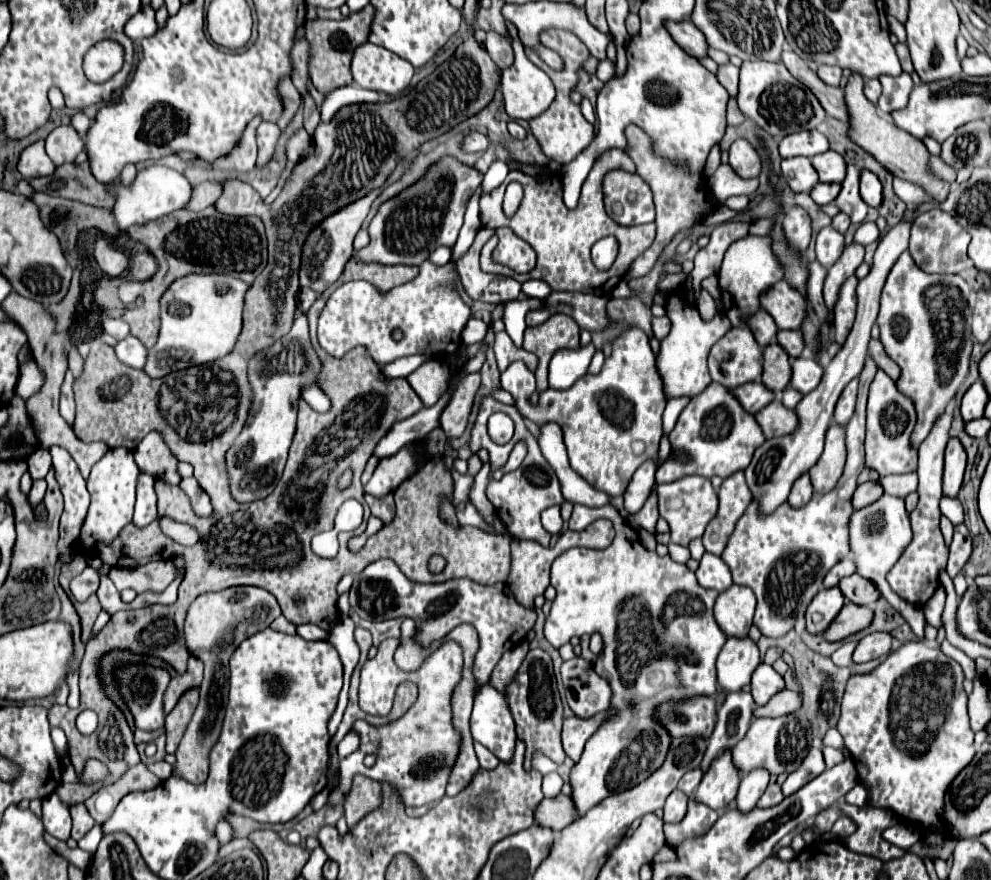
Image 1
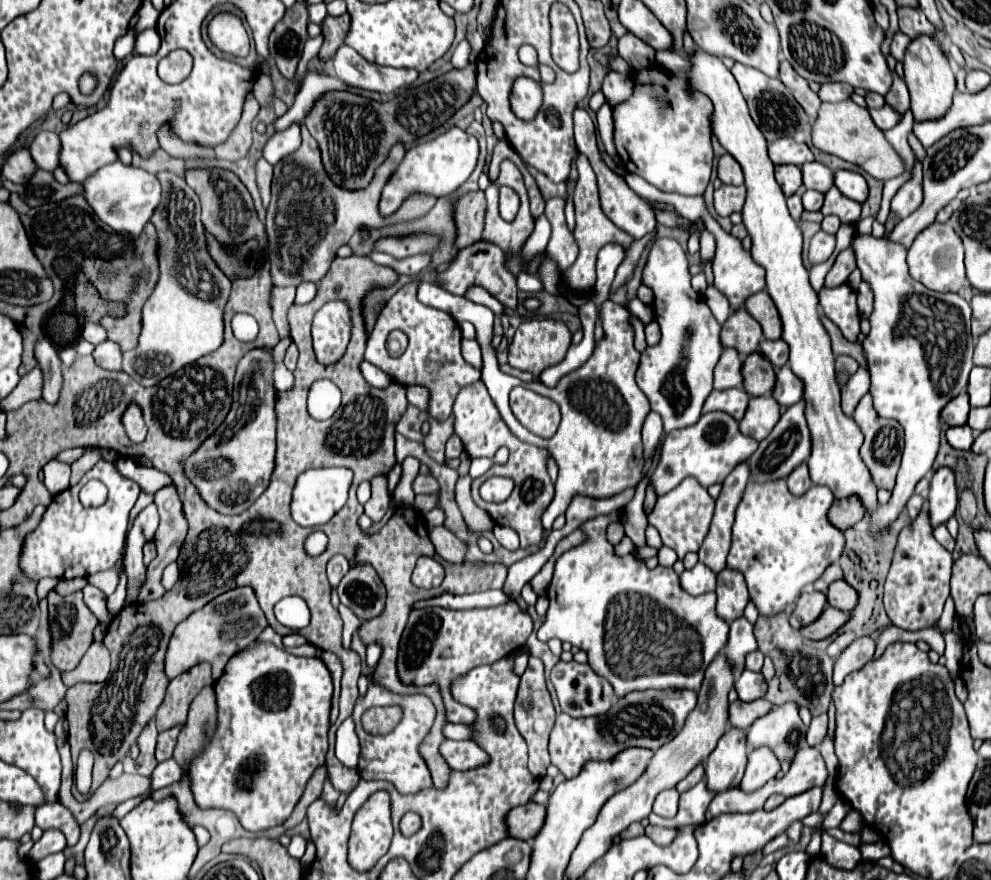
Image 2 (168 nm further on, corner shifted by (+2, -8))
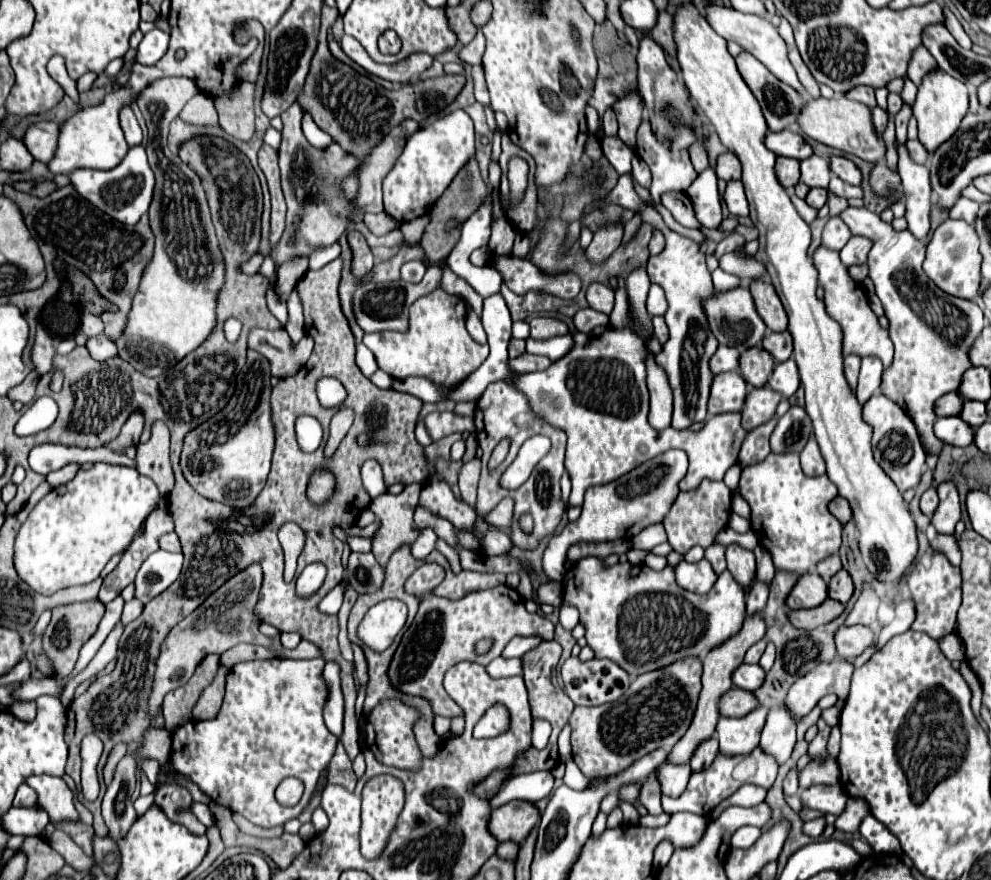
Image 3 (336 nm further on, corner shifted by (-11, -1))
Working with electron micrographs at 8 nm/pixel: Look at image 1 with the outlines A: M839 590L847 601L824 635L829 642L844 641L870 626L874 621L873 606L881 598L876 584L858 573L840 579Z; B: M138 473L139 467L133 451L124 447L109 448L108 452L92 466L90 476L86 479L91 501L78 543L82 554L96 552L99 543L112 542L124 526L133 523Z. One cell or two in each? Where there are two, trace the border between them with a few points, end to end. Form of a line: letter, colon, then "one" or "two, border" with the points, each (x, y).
A: two, border (847, 601), (851, 600), (855, 603), (872, 607)
B: one

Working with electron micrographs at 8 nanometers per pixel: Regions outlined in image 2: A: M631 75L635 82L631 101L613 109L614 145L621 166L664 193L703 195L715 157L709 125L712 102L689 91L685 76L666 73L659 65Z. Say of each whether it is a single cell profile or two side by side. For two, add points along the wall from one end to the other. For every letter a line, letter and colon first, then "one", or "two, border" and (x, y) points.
A: one

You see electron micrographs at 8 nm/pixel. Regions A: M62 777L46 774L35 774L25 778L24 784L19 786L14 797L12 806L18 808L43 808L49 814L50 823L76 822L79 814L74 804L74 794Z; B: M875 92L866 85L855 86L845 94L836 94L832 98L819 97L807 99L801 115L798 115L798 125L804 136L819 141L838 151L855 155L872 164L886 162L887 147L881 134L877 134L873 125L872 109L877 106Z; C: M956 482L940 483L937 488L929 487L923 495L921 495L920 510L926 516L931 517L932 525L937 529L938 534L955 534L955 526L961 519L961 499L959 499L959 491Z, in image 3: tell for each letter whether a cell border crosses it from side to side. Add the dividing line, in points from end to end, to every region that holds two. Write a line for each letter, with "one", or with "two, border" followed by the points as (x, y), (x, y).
A: two, border (24, 784), (27, 784), (37, 793), (37, 801), (41, 807)
B: two, border (843, 96), (862, 102), (871, 110)
C: two, border (936, 488), (938, 503), (931, 516)

